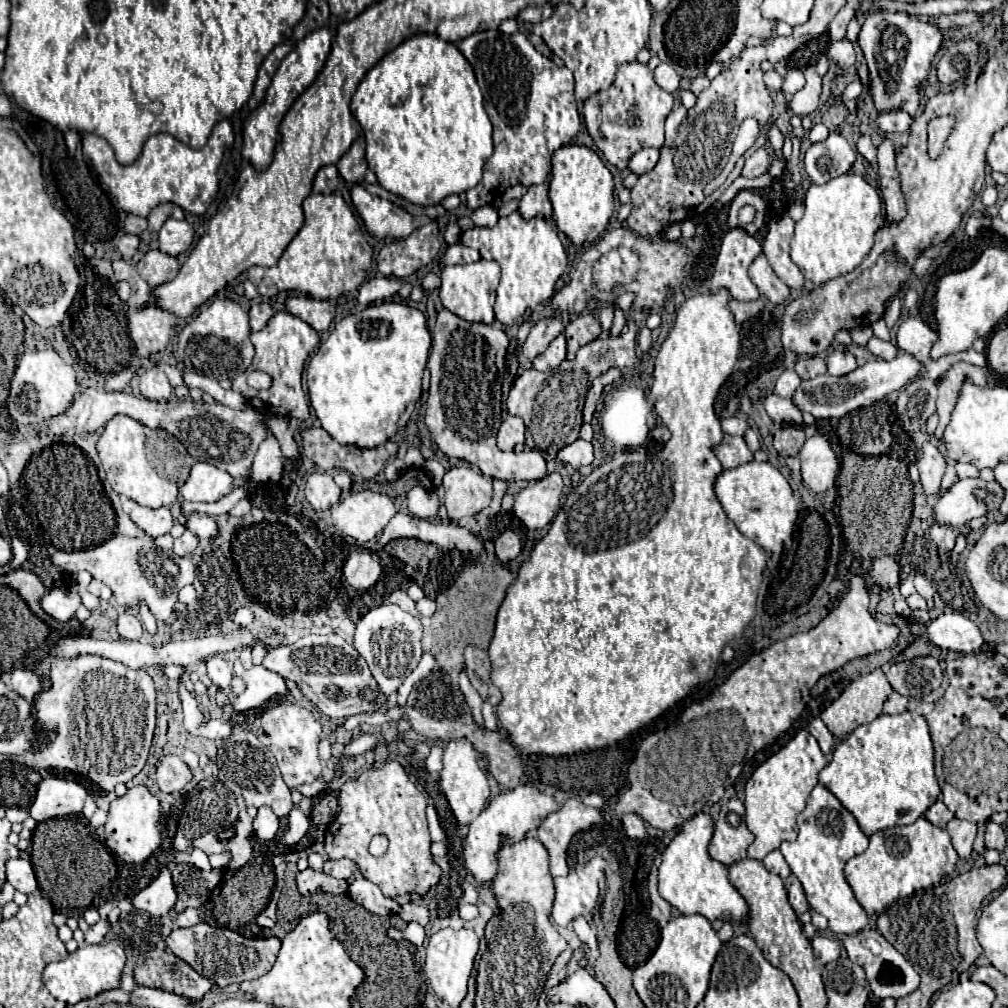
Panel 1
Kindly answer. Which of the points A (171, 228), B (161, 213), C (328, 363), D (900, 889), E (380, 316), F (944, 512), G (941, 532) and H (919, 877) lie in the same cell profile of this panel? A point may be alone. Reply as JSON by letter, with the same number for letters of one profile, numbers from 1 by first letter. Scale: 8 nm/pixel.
{"A":1,"B":2,"C":3,"D":4,"E":3,"F":5,"G":6,"H":4}

